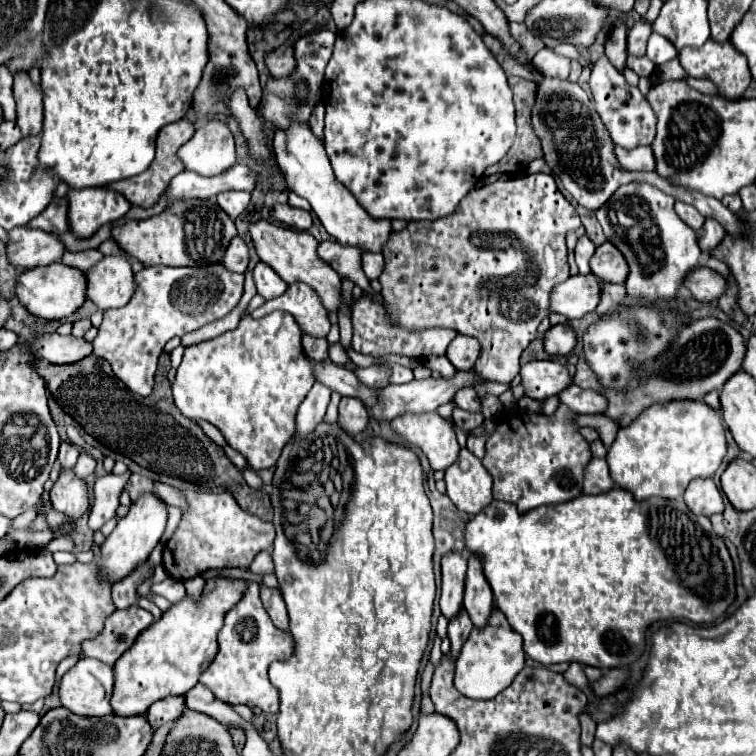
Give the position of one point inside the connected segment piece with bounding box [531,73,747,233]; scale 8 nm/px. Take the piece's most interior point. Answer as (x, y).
(576, 145)

